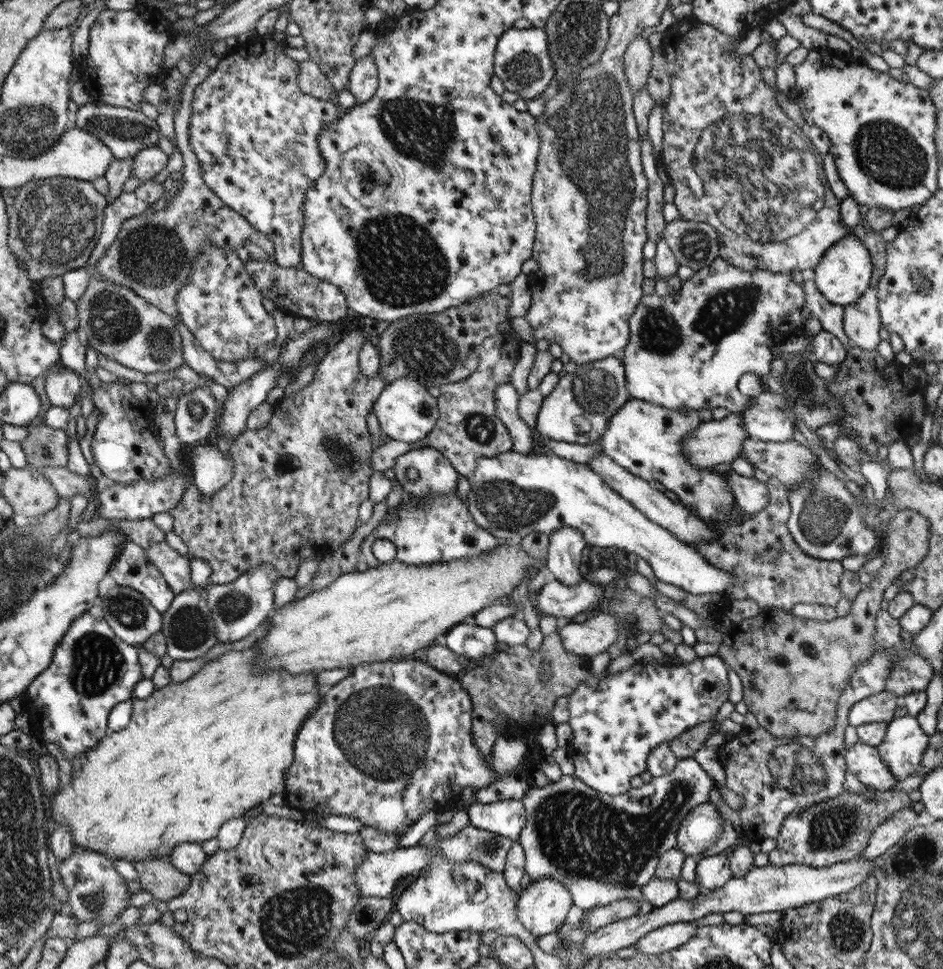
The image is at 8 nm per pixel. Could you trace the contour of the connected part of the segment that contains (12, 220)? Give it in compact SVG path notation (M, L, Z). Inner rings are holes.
M54 177L31 180L19 187L14 205L8 207L8 248L18 262L25 263L30 280L40 283L48 277L85 267L99 246L107 216L108 200L92 181Z

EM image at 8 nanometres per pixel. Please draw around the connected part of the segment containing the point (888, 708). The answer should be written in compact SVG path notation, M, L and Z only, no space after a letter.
M884 689L864 700L860 700L850 709L848 720L850 726L858 727L869 723L886 724L895 718L896 707L901 703L901 698Z

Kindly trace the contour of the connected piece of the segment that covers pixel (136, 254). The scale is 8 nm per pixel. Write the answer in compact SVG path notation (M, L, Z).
M217 56L200 59L199 64L186 79L181 94L180 109L173 118L176 143L184 161L184 183L178 190L175 200L155 213L150 213L148 210L148 212L141 212L124 220L116 243L109 246L108 251L97 263L96 276L100 277L101 282L107 281L131 289L132 292L138 293L144 297L144 300L162 309L170 317L180 318L179 309L176 308L176 295L188 283L188 277L192 273L192 264L208 243L214 243L228 250L244 248L245 241L249 239L260 246L268 256L275 255L274 243L260 234L246 217L220 199L206 183L202 169L199 167L199 159L189 144L189 124L194 91L216 69L218 63L220 59Z

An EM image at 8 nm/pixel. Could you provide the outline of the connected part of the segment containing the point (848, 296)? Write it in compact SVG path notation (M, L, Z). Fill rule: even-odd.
M849 233L844 239L832 245L810 274L818 291L828 299L828 302L844 308L856 302L871 287L872 270L873 264L866 246L857 236Z

